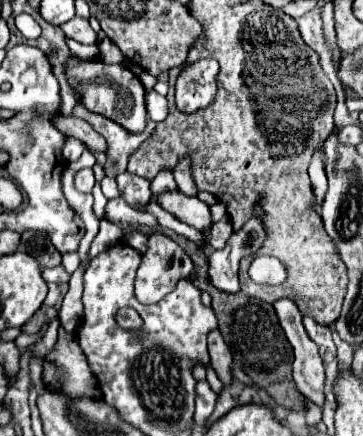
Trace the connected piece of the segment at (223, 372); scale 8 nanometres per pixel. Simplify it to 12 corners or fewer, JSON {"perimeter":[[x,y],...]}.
{"perimeter":[[220,330],[208,332],[212,368],[222,384],[230,384],[232,354]]}

